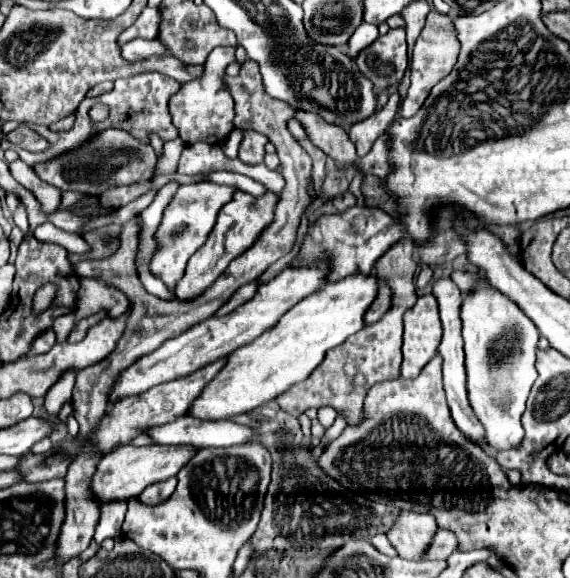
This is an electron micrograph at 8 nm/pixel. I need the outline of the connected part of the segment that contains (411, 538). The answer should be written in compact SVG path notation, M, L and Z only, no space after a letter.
M402 512L388 532L388 540L400 558L422 560L436 534L436 520L430 514Z

